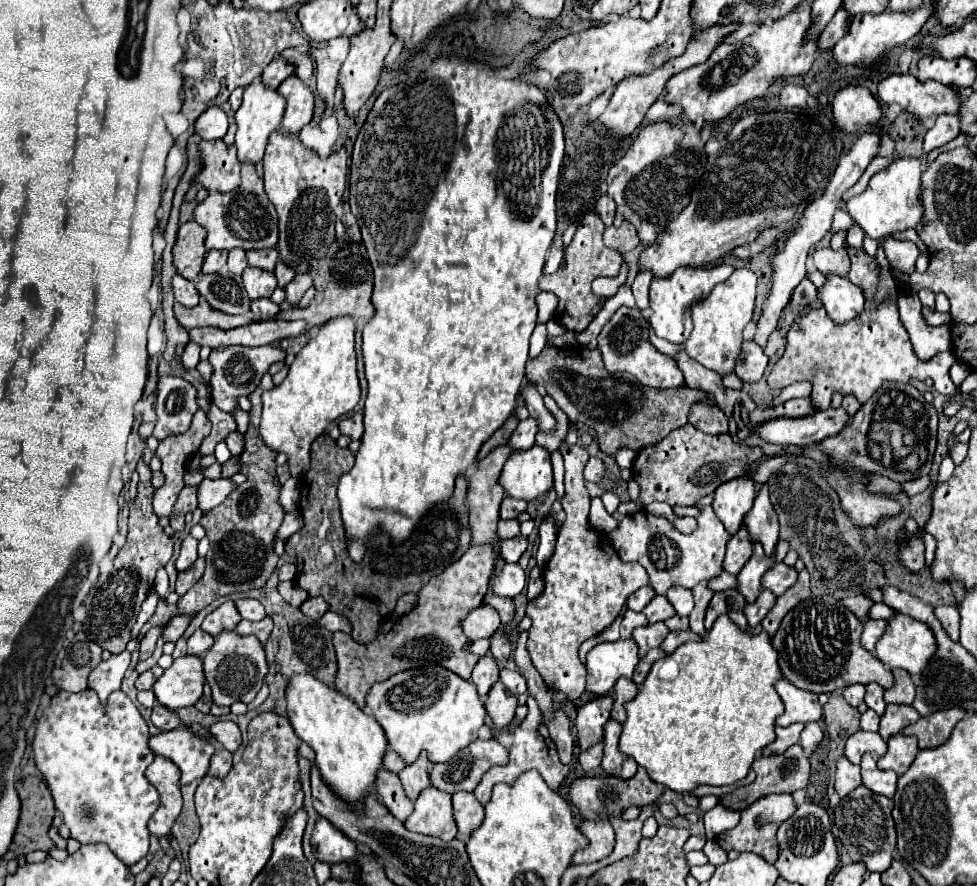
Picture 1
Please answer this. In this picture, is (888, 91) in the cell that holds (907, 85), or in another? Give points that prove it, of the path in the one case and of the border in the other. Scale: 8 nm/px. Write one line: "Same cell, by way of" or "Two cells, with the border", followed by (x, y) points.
Same cell, by way of (895, 83)

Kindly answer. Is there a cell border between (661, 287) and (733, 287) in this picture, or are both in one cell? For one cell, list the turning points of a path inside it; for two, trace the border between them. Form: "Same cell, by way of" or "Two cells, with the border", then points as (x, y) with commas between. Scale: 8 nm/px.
Two cells, with the border (683, 346), (693, 330), (692, 306), (706, 300), (712, 293), (714, 286), (728, 280), (735, 270)

